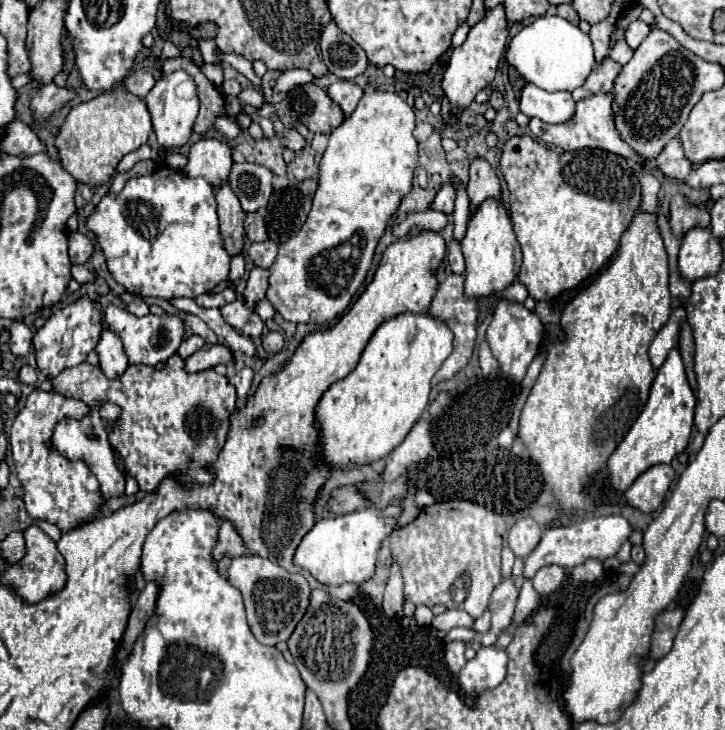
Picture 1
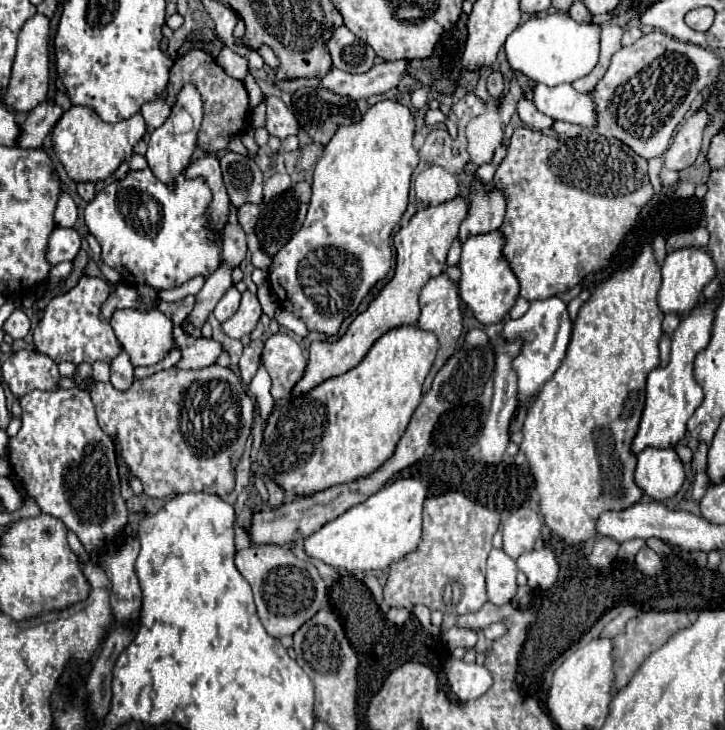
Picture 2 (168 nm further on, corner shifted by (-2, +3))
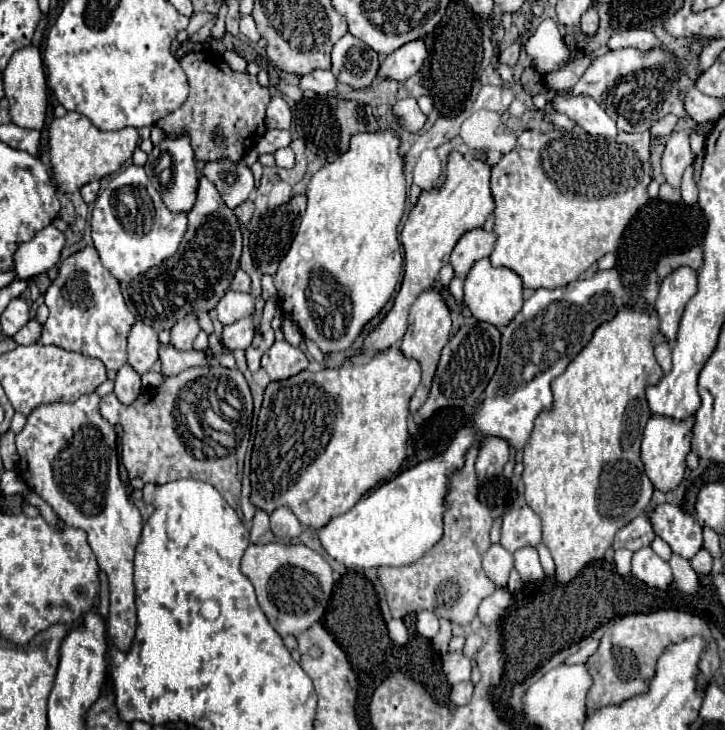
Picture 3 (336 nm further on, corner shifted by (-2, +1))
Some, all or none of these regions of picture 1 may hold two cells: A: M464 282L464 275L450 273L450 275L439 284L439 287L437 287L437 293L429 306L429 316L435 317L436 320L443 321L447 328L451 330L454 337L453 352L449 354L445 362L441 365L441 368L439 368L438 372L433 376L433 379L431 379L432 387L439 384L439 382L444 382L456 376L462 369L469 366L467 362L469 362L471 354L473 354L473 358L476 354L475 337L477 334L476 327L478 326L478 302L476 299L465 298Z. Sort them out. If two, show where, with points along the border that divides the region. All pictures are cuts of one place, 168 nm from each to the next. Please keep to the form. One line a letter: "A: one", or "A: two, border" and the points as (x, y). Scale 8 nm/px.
A: one

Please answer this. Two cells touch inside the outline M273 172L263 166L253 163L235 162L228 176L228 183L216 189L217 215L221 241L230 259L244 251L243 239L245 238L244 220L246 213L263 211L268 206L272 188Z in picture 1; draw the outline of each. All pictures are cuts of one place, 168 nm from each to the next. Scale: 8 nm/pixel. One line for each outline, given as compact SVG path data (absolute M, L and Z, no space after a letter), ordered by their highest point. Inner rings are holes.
M235 162L228 176L228 184L239 199L245 213L263 211L268 206L272 188L273 172L253 163Z
M222 184L216 189L217 215L221 241L230 259L244 251L244 220L246 213L229 184Z

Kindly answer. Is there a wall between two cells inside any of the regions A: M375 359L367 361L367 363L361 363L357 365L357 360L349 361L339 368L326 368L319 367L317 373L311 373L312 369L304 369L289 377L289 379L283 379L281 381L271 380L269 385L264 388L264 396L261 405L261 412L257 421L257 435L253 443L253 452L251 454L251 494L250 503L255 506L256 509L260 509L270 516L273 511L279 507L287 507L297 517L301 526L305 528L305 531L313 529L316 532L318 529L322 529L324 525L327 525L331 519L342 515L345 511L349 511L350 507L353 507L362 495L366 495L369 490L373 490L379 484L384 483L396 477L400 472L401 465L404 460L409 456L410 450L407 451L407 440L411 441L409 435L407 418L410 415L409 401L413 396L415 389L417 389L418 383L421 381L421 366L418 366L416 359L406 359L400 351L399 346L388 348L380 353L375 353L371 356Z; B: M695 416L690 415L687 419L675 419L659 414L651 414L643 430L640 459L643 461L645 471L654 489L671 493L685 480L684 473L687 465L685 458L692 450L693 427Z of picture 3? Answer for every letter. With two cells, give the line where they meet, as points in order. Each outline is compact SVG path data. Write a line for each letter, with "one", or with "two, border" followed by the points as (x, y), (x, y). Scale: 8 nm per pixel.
A: one
B: one

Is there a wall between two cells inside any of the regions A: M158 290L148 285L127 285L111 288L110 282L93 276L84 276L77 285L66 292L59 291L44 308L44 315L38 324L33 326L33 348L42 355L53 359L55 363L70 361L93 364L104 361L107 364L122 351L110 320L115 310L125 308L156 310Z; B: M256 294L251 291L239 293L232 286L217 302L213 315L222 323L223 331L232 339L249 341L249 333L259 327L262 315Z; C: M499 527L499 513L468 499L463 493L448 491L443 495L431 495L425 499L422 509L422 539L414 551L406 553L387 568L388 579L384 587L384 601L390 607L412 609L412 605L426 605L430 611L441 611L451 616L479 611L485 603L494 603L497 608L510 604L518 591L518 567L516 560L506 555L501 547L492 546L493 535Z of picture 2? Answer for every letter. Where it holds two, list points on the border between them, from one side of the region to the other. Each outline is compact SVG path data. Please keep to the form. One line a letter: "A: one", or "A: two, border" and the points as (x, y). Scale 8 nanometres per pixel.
A: two, border (112, 288), (100, 306), (99, 312), (99, 315), (109, 322)
B: two, border (242, 294), (238, 309), (222, 323)
C: two, border (494, 548), (488, 553), (486, 558), (485, 589), (488, 601)

